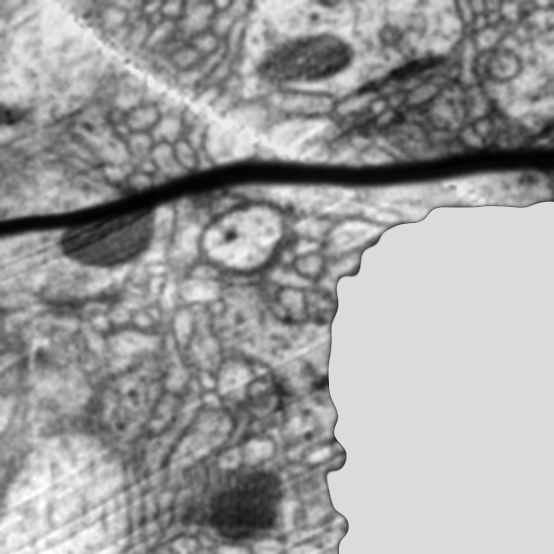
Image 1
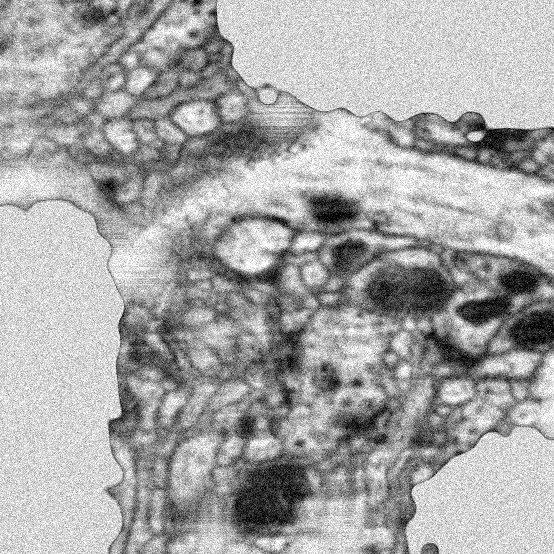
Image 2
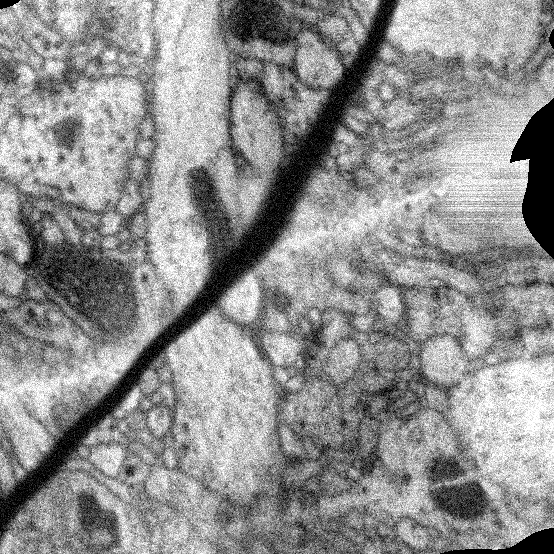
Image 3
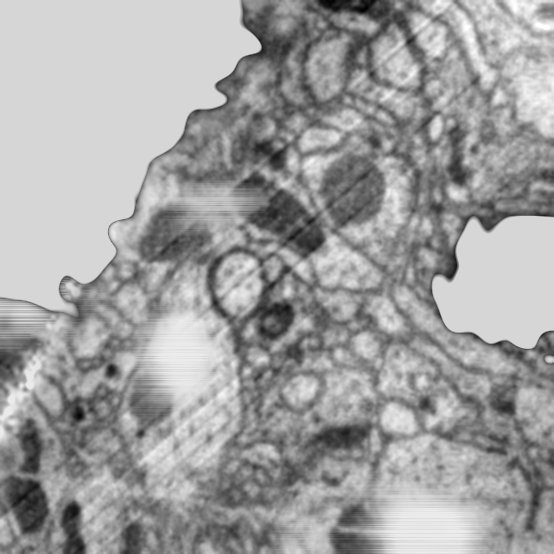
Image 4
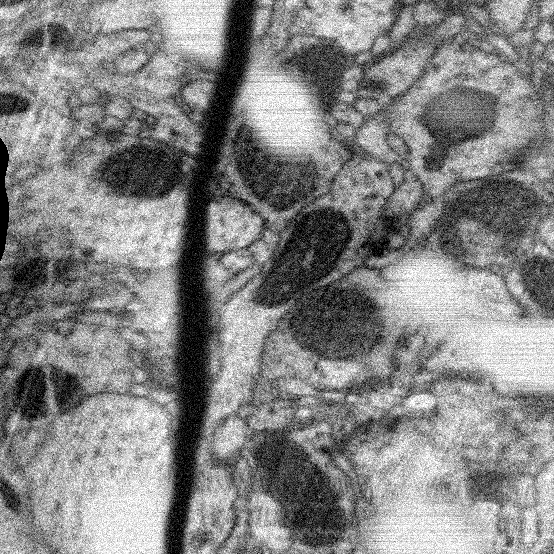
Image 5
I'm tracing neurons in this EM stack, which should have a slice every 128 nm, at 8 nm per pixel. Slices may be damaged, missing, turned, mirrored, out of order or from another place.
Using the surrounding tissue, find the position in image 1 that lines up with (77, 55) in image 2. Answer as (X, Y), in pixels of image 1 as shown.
(101, 69)

